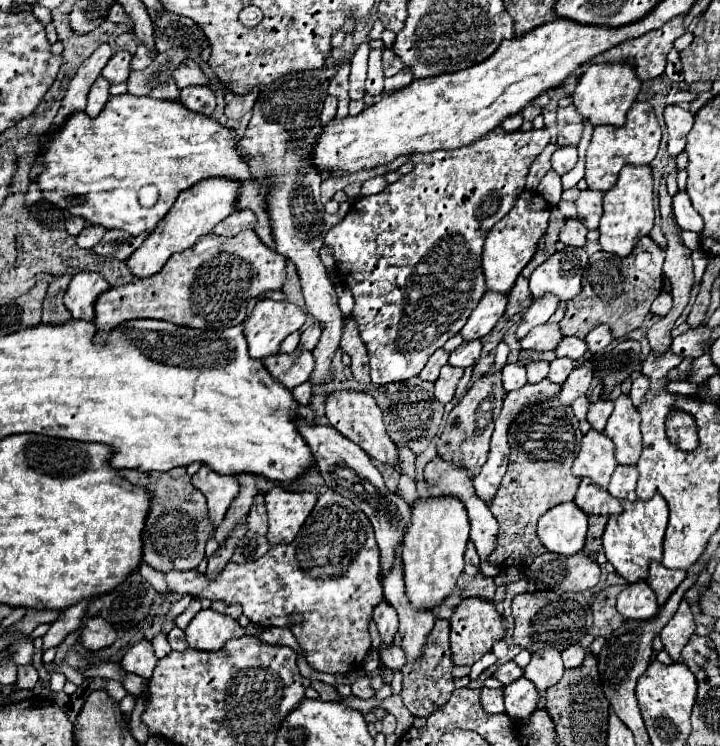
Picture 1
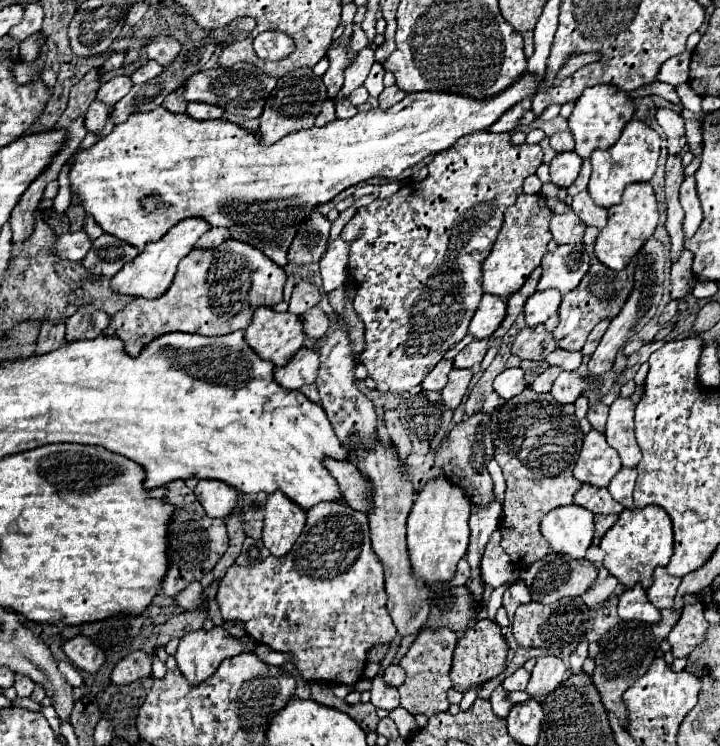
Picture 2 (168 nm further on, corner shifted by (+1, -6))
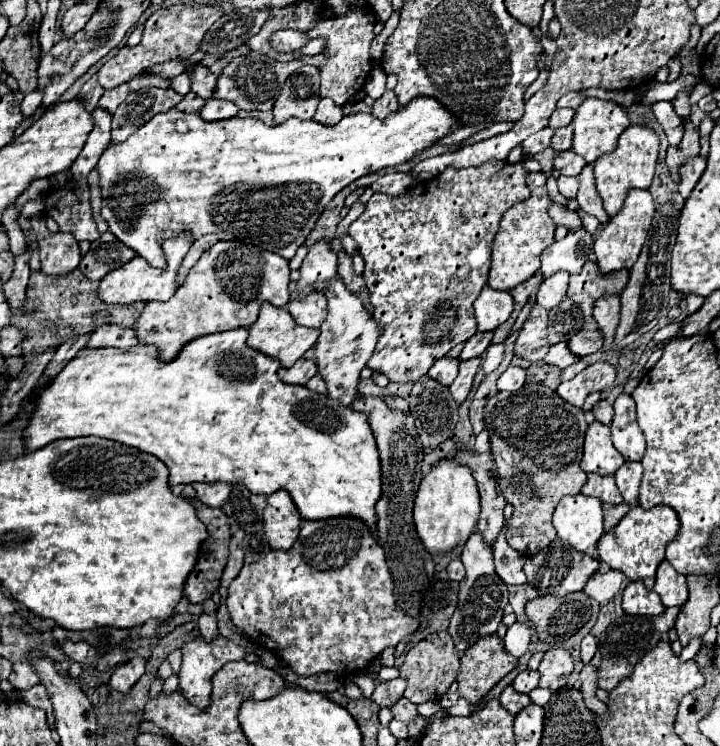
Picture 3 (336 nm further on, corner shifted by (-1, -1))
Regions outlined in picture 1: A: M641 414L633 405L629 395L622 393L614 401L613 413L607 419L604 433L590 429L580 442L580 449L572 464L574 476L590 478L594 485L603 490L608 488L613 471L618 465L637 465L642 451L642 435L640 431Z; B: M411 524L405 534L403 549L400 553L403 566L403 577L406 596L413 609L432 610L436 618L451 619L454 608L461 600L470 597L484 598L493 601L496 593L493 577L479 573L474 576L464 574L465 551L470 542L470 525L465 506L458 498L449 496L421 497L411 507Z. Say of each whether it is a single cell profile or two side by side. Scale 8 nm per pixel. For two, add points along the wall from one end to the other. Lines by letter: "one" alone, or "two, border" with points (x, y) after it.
A: two, border (604, 433), (613, 444), (613, 455), (618, 464)
B: two, border (463, 573), (458, 576), (448, 596), (431, 609)

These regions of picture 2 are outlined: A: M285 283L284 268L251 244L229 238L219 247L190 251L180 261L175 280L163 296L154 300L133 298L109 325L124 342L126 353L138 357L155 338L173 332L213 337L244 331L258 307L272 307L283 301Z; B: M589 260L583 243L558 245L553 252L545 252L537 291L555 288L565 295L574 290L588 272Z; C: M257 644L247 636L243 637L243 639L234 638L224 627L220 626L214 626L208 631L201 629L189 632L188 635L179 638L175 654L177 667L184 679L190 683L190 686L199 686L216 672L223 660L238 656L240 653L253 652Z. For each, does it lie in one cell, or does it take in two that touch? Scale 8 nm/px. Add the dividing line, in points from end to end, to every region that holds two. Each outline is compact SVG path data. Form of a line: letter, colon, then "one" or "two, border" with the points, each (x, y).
A: one
B: one
C: one

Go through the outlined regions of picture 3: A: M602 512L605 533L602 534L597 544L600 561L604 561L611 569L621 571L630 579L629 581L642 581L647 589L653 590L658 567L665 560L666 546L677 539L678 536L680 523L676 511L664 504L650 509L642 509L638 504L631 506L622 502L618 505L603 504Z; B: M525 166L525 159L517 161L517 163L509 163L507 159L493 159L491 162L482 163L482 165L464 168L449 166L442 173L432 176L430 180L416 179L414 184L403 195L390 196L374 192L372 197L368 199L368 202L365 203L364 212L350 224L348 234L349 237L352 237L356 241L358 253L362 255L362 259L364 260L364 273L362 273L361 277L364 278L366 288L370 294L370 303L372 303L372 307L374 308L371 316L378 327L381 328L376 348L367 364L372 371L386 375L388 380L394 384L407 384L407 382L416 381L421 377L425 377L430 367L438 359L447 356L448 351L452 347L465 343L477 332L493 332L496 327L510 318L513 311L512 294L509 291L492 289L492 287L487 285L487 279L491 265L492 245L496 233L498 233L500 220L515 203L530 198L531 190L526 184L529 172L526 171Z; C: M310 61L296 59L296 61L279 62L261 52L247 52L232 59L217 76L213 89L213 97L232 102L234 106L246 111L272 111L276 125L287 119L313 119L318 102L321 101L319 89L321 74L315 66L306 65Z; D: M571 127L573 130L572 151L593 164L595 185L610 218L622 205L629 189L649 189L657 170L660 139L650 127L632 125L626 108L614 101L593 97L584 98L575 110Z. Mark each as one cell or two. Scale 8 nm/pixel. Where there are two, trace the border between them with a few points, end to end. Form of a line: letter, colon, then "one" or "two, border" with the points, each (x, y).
A: two, border (631, 506), (615, 525), (605, 532)
B: two, border (486, 283), (472, 304), (477, 331)
C: two, border (305, 65), (294, 71), (283, 82), (271, 109)
D: two, border (630, 123), (617, 138), (614, 148), (610, 152), (602, 154), (592, 163)

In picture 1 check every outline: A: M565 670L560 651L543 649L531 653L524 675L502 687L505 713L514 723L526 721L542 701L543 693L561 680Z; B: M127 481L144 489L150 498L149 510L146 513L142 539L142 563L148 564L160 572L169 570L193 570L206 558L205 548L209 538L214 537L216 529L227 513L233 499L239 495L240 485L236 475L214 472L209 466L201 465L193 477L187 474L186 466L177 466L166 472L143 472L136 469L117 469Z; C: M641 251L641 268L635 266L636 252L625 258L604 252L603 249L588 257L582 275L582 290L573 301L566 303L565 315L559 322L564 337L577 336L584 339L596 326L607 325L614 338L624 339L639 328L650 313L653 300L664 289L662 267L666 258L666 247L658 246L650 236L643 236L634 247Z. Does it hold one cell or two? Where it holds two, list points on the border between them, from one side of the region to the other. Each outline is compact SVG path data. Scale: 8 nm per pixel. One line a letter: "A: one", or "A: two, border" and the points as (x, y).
A: two, border (524, 674), (533, 685), (542, 694)
B: two, border (192, 477), (191, 482), (205, 498), (208, 519), (213, 529)
C: one

